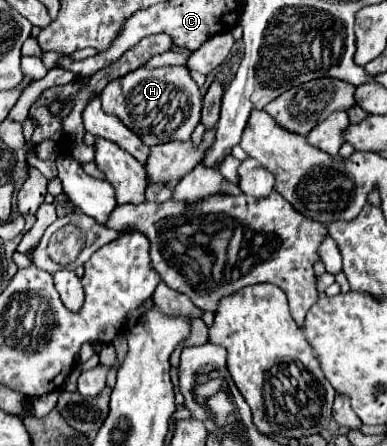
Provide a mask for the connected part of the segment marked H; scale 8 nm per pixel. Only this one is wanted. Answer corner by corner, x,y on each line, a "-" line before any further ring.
167,66
155,70
135,70
119,80
109,82
101,92
103,112
115,114
135,132
147,146
165,144
171,140
191,140
193,128
201,120
201,94
189,70
183,66

